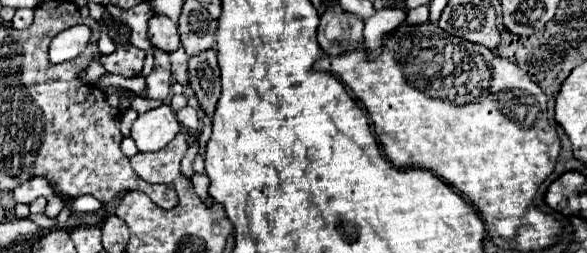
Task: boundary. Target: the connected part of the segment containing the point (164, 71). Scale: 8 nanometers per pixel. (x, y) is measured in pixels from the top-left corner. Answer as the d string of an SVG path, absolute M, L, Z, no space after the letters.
M153 48L155 54L155 68L153 72L145 78L147 80L147 98L159 98L165 100L171 92L171 66L169 66L169 54Z

